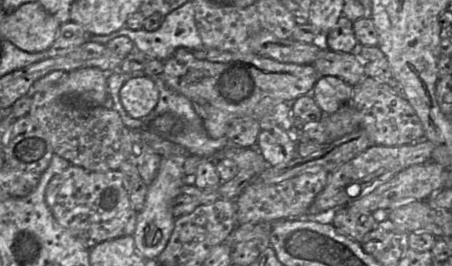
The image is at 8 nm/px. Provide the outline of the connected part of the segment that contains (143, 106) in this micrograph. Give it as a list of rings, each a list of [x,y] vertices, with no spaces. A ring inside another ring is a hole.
[[[136,76],[123,85],[120,90],[120,99],[131,117],[146,119],[158,104],[159,89],[152,77]]]

